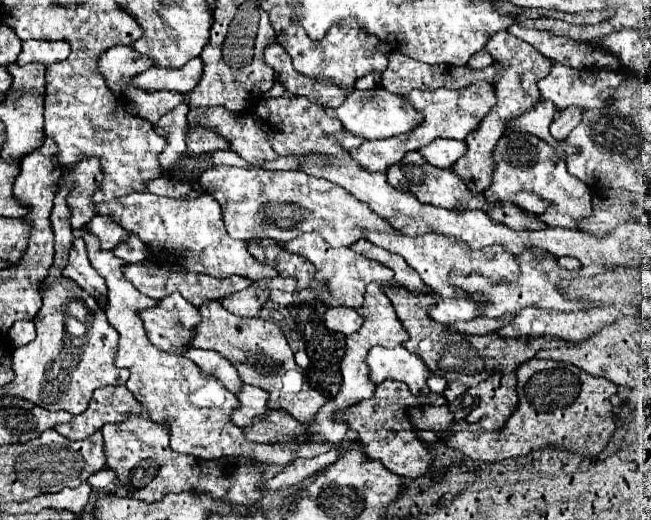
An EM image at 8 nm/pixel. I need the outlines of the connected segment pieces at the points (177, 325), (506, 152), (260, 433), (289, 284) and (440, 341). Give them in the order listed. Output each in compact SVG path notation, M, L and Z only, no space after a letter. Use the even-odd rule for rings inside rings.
M179 292L165 296L157 306L139 312L151 344L173 354L189 346L191 330L199 322L199 312ZM183 324L183 328L181 328Z
M507 132L499 138L493 150L493 174L491 186L485 190L485 200L489 204L515 204L517 192L531 192L549 202L549 208L539 214L547 226L561 226L561 228L577 228L575 218L591 216L591 190L579 178L571 176L565 168L565 160L561 160L553 146L545 144L537 136L523 134L523 132Z
M267 410L263 416L255 416L251 426L243 428L243 434L255 442L275 442L285 434L299 436L299 432L303 432L299 422L283 410Z
M277 276L273 280L259 280L259 282L253 282L243 292L233 292L231 296L223 296L223 300L219 300L219 302L231 314L259 316L259 310L269 300L269 290L273 290L273 288L295 290L295 280L293 278L281 278L281 276Z
M393 284L385 286L383 292L389 296L389 300L395 306L397 318L401 320L403 328L409 334L409 340L405 342L405 348L417 354L425 366L447 380L447 388L443 396L447 400L455 400L467 392L467 388L479 386L479 396L483 398L483 416L477 420L477 430L497 430L505 426L505 420L511 416L511 412L517 406L517 376L515 368L531 360L537 350L541 348L557 348L565 346L567 342L557 338L539 338L539 340L523 340L523 338L499 338L495 334L485 336L467 336L467 334L453 334L447 332L439 322L433 322L427 316L427 310L423 306L417 306L417 294Z

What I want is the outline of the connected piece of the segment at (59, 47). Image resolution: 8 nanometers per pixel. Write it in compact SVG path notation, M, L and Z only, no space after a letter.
M25 40L23 50L17 58L19 66L25 64L43 64L51 66L55 62L61 62L69 56L69 44L67 42L45 42L45 40Z

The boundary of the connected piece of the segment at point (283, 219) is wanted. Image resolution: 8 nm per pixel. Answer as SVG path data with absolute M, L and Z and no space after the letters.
M213 166L197 178L203 192L211 194L221 210L227 234L237 240L273 238L277 242L293 240L301 234L315 232L331 246L349 246L363 238L359 228L393 230L387 220L377 216L343 188L305 174L303 170L263 170L263 168L233 168Z

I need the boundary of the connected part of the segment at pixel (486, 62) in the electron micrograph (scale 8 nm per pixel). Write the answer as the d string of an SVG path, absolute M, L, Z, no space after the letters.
M487 50L477 52L477 54L475 54L475 56L471 56L471 60L467 62L467 66L469 66L471 70L483 70L483 68L493 66L493 64L495 64L495 60L493 60L493 56L491 56L491 54L487 54Z

